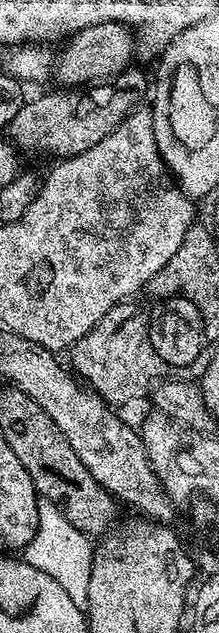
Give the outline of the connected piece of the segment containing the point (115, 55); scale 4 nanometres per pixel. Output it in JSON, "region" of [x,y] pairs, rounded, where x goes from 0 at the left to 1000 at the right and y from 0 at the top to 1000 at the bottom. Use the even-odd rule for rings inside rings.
{"region":[[[475,35],[447,41],[393,41],[374,47],[329,52],[306,58],[292,79],[269,82],[265,93],[247,101],[247,126],[260,126],[269,137],[292,142],[361,142],[388,136],[466,133],[562,114],[571,107],[607,100],[621,81],[612,52],[575,38],[539,35]]]}

